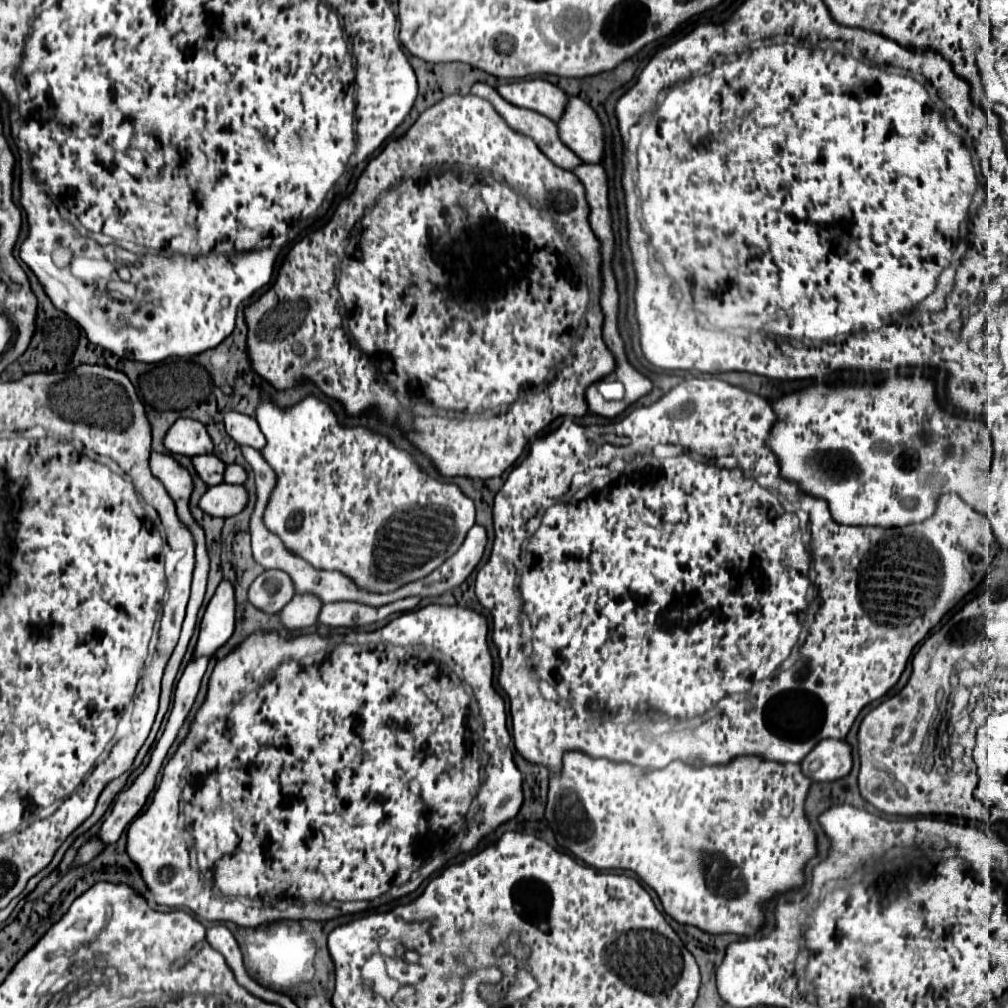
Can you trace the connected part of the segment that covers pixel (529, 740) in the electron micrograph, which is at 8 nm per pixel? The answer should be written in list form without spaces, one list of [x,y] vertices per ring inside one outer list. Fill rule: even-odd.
[[[686,378],[686,380],[684,380],[684,382],[680,382],[680,384],[678,384],[678,386],[674,386],[674,388],[672,388],[672,390],[668,390],[668,392],[666,392],[666,394],[664,394],[664,396],[662,396],[662,398],[660,398],[660,400],[656,400],[656,402],[654,402],[654,404],[650,404],[650,406],[642,406],[642,408],[634,408],[634,410],[632,410],[632,412],[630,412],[630,414],[628,414],[628,416],[624,416],[624,418],[622,418],[622,420],[620,420],[620,422],[614,422],[614,424],[610,424],[610,426],[606,426],[606,432],[614,432],[614,434],[616,434],[616,436],[622,436],[622,438],[628,438],[628,440],[630,440],[630,442],[631,442],[631,443],[630,443],[630,445],[629,445],[629,446],[630,446],[630,447],[631,447],[631,449],[632,449],[632,450],[633,450],[633,451],[634,451],[634,452],[635,452],[635,453],[636,453],[636,454],[637,454],[637,453],[638,453],[638,452],[639,452],[639,446],[642,446],[642,442],[648,442],[648,444],[646,444],[646,446],[654,446],[654,444],[658,444],[658,442],[668,442],[668,444],[680,444],[680,446],[684,446],[684,448],[688,448],[688,450],[698,450],[698,452],[700,452],[700,454],[702,454],[702,456],[736,456],[736,458],[738,458],[738,468],[740,468],[740,470],[738,470],[738,468],[730,468],[730,470],[728,470],[728,468],[718,468],[718,466],[716,466],[716,464],[702,464],[702,462],[696,462],[696,460],[694,460],[694,458],[690,458],[690,456],[688,456],[688,454],[686,454],[686,452],[684,452],[684,454],[680,454],[680,456],[672,456],[672,458],[664,458],[664,460],[658,460],[658,458],[656,458],[656,456],[654,456],[654,454],[652,454],[652,452],[648,452],[648,454],[642,454],[642,456],[640,456],[640,462],[638,462],[638,458],[636,458],[636,456],[634,456],[634,458],[632,458],[632,460],[630,460],[630,462],[628,462],[628,464],[630,464],[630,468],[628,468],[628,470],[626,470],[626,472],[620,472],[620,474],[610,474],[610,476],[600,476],[600,478],[594,478],[594,482],[590,482],[590,484],[586,484],[586,486],[584,486],[584,488],[580,488],[580,490],[578,490],[578,492],[576,492],[576,494],[574,494],[574,498],[572,498],[572,500],[570,500],[570,502],[556,502],[556,504],[554,504],[554,500],[558,500],[558,498],[560,498],[560,496],[562,496],[562,494],[564,494],[564,492],[566,492],[566,490],[568,490],[568,486],[570,486],[570,480],[572,480],[572,476],[574,476],[574,474],[575,474],[575,473],[577,473],[577,468],[581,468],[581,466],[582,466],[582,464],[581,464],[581,463],[582,463],[582,462],[583,462],[583,461],[585,461],[585,460],[586,460],[586,459],[587,459],[587,454],[585,454],[585,453],[584,453],[584,455],[583,455],[583,447],[584,447],[584,446],[586,446],[586,447],[587,447],[587,444],[588,444],[588,443],[587,443],[587,442],[588,442],[588,441],[587,441],[587,439],[586,439],[586,437],[585,437],[585,428],[582,428],[582,427],[581,427],[581,426],[580,426],[580,425],[578,425],[578,424],[577,424],[577,423],[576,423],[576,422],[575,422],[575,421],[573,421],[573,419],[571,419],[571,418],[569,418],[569,417],[565,417],[565,418],[564,418],[564,422],[562,422],[562,424],[560,424],[560,426],[558,426],[558,428],[556,428],[556,430],[552,430],[552,432],[548,432],[548,434],[546,434],[546,436],[542,436],[542,438],[538,438],[538,440],[534,440],[534,442],[532,442],[532,446],[530,446],[530,450],[528,450],[528,456],[526,456],[526,458],[524,458],[524,460],[522,460],[522,462],[520,462],[520,464],[518,464],[518,466],[516,466],[516,468],[514,468],[514,470],[512,470],[512,472],[510,472],[510,476],[508,476],[508,480],[506,480],[506,484],[504,484],[504,488],[502,488],[502,490],[500,490],[500,492],[498,492],[498,494],[496,494],[496,496],[498,496],[498,502],[494,502],[494,508],[492,508],[492,516],[493,516],[493,526],[494,526],[494,531],[495,531],[495,540],[494,540],[494,542],[493,542],[493,548],[492,548],[492,551],[491,551],[491,555],[490,555],[490,558],[489,558],[489,560],[488,560],[488,562],[486,562],[486,564],[484,564],[484,566],[483,566],[483,567],[481,567],[481,568],[480,568],[480,570],[478,570],[478,573],[477,573],[477,576],[476,576],[476,581],[475,581],[475,594],[476,594],[476,598],[478,598],[478,602],[480,602],[480,604],[482,604],[482,606],[484,606],[484,608],[486,608],[486,610],[488,610],[488,612],[490,612],[490,614],[492,614],[492,624],[494,624],[494,632],[492,632],[492,642],[494,642],[494,646],[496,646],[496,648],[498,648],[498,656],[500,656],[500,674],[498,674],[498,684],[500,684],[500,686],[502,686],[502,690],[504,690],[504,692],[506,692],[506,696],[508,696],[508,698],[510,698],[510,714],[512,714],[512,724],[514,724],[514,746],[516,746],[516,750],[518,750],[518,754],[520,754],[520,756],[522,756],[522,758],[524,758],[524,760],[528,760],[528,762],[532,762],[532,764],[538,764],[538,766],[546,766],[546,768],[548,768],[548,770],[550,770],[550,772],[552,772],[552,774],[560,774],[560,772],[562,772],[562,756],[564,756],[564,752],[572,752],[572,750],[580,750],[580,752],[584,752],[584,754],[588,754],[588,756],[594,756],[594,758],[606,758],[606,760],[610,760],[610,762],[626,762],[626,764],[632,764],[632,766],[638,766],[638,768],[642,768],[642,770],[658,770],[658,768],[664,768],[664,766],[668,766],[668,764],[670,764],[670,762],[674,762],[674,760],[680,760],[680,762],[684,762],[684,764],[690,764],[690,766],[722,766],[722,764],[728,764],[728,762],[732,762],[732,760],[734,760],[734,758],[738,758],[738,756],[758,756],[758,758],[764,758],[764,760],[772,760],[772,762],[782,762],[782,764],[786,764],[786,762],[800,762],[800,760],[802,760],[802,758],[804,758],[804,756],[806,756],[806,754],[808,754],[808,752],[810,752],[810,750],[812,750],[812,748],[814,748],[814,746],[816,746],[816,744],[818,744],[818,742],[820,742],[820,740],[824,740],[824,738],[834,738],[834,740],[844,740],[844,738],[846,738],[846,734],[848,734],[848,730],[850,730],[850,726],[852,726],[852,724],[854,724],[854,720],[856,720],[856,716],[858,716],[858,714],[860,714],[860,710],[862,710],[862,708],[864,708],[864,706],[868,706],[868,704],[870,704],[870,702],[874,702],[874,700],[878,700],[878,698],[882,698],[882,696],[884,696],[884,694],[886,694],[886,692],[888,692],[888,690],[890,690],[890,688],[892,688],[892,686],[894,686],[894,684],[896,684],[896,682],[898,682],[898,678],[900,678],[900,674],[902,674],[902,672],[904,672],[904,668],[906,668],[906,662],[908,662],[908,658],[910,658],[910,654],[912,654],[912,650],[914,650],[914,646],[916,646],[916,644],[918,644],[918,642],[920,642],[920,640],[924,640],[924,638],[926,638],[926,634],[928,634],[928,632],[930,632],[930,630],[932,630],[932,628],[934,628],[934,626],[936,626],[936,624],[938,624],[938,622],[940,622],[940,620],[942,620],[942,616],[944,616],[944,614],[946,614],[946,612],[948,612],[948,610],[952,610],[952,608],[954,608],[954,606],[956,606],[956,604],[958,604],[958,600],[960,600],[960,598],[964,598],[964,596],[966,596],[966,594],[968,594],[968,592],[970,592],[970,590],[972,590],[972,588],[974,588],[974,586],[978,586],[978,584],[980,584],[980,582],[982,582],[982,580],[984,580],[984,576],[986,576],[986,572],[988,572],[988,564],[990,564],[990,560],[992,560],[992,542],[994,542],[994,536],[992,536],[992,528],[990,528],[990,522],[988,522],[988,518],[986,518],[986,516],[984,516],[984,514],[980,514],[980,512],[978,512],[978,510],[974,510],[974,508],[972,508],[972,506],[968,506],[968,504],[966,504],[966,502],[964,502],[964,500],[962,500],[962,498],[960,498],[960,496],[958,496],[958,494],[944,494],[944,496],[940,496],[940,498],[938,498],[938,502],[936,502],[936,512],[934,512],[934,516],[930,516],[930,518],[928,518],[928,520],[926,520],[926,522],[920,522],[920,524],[910,524],[910,534],[922,534],[922,538],[926,538],[926,542],[930,542],[930,546],[934,546],[934,550],[938,550],[938,558],[942,558],[942,590],[938,590],[938,598],[934,598],[934,606],[930,606],[930,610],[926,610],[926,614],[918,614],[918,618],[914,618],[914,622],[906,622],[906,626],[882,626],[882,622],[874,622],[874,618],[870,618],[870,614],[866,614],[866,606],[862,606],[862,594],[858,594],[858,534],[874,534],[874,538],[878,538],[878,528],[876,528],[876,526],[846,526],[846,524],[836,524],[836,522],[834,522],[834,520],[832,520],[832,516],[830,516],[830,510],[828,510],[828,502],[824,502],[824,500],[820,500],[820,498],[816,498],[816,496],[810,496],[810,494],[804,494],[804,492],[802,492],[802,490],[800,490],[800,486],[798,486],[798,484],[794,484],[794,482],[788,482],[788,480],[784,480],[784,478],[782,478],[782,476],[780,476],[780,464],[778,464],[778,458],[776,458],[776,456],[774,456],[774,454],[772,454],[772,450],[770,450],[770,448],[768,448],[768,444],[766,444],[766,442],[768,442],[768,434],[770,434],[770,430],[772,430],[772,426],[774,426],[774,424],[776,424],[776,420],[778,420],[778,418],[776,418],[776,412],[774,412],[774,410],[772,410],[772,404],[770,404],[770,402],[768,402],[768,400],[766,400],[766,398],[762,398],[762,396],[760,396],[760,394],[754,394],[754,392],[748,392],[748,390],[744,390],[744,388],[738,388],[738,386],[732,386],[732,384],[728,384],[728,382],[724,382],[724,380],[718,380],[718,378]],[[780,502],[784,502],[784,506],[786,506],[786,508],[788,508],[788,506],[790,506],[790,502],[812,502],[812,504],[810,504],[810,510],[808,510],[808,514],[810,514],[810,550],[812,550],[812,556],[810,556],[810,552],[808,552],[808,548],[806,548],[806,544],[804,544],[804,540],[802,540],[802,530],[800,530],[800,522],[798,522],[798,516],[796,516],[796,514],[790,514],[790,512],[786,512],[786,510],[784,510],[784,508],[782,508],[782,504],[780,504]],[[526,539],[528,539],[528,542],[530,542],[530,544],[528,544],[528,546],[526,546],[526,568],[524,568],[524,570],[522,570],[522,580],[520,580],[520,591],[519,591],[519,588],[518,588],[518,587],[517,587],[517,586],[516,586],[516,585],[515,585],[515,579],[516,579],[516,566],[515,566],[515,565],[517,565],[517,564],[519,564],[519,562],[520,562],[520,554],[521,554],[521,545],[522,545],[522,543],[523,543],[523,542],[524,542],[524,541],[525,541],[525,540],[526,540]],[[552,552],[554,552],[554,554],[556,554],[556,552],[558,552],[558,554],[560,554],[560,558],[554,558],[554,554],[552,554]],[[812,558],[814,558],[814,562],[816,562],[816,566],[814,566],[814,568],[816,568],[816,572],[818,572],[818,582],[816,582],[816,584],[818,584],[818,588],[820,588],[820,612],[818,612],[818,616],[816,616],[816,620],[814,620],[814,624],[812,624],[812,626],[810,626],[810,634],[808,634],[808,638],[806,638],[806,642],[804,642],[804,646],[802,646],[802,650],[800,650],[800,652],[802,652],[802,656],[800,656],[800,660],[798,660],[798,664],[794,664],[794,666],[792,666],[792,668],[790,668],[790,670],[782,670],[782,672],[780,672],[780,666],[782,666],[782,662],[784,662],[784,660],[786,660],[786,658],[788,658],[788,656],[790,656],[790,652],[792,652],[792,648],[794,648],[794,646],[796,646],[796,642],[798,642],[798,636],[800,636],[800,626],[802,626],[802,622],[804,622],[804,616],[806,616],[806,608],[808,608],[808,602],[806,602],[806,590],[808,590],[808,586],[810,586],[810,580],[808,580],[808,570],[810,570],[810,564],[812,564]],[[520,596],[522,596],[522,602],[524,602],[524,611],[523,611],[523,607],[522,607],[522,608],[521,608],[521,609],[522,609],[522,612],[524,612],[524,613],[525,613],[525,612],[526,612],[526,616],[527,616],[527,617],[528,617],[528,619],[529,619],[529,618],[530,618],[530,619],[529,619],[529,621],[530,621],[530,624],[532,624],[532,633],[527,633],[527,635],[525,635],[525,633],[523,633],[523,630],[522,630],[522,636],[520,636]],[[538,678],[540,678],[540,681],[539,681],[539,683],[540,683],[540,682],[541,682],[541,681],[543,681],[543,680],[546,680],[546,682],[548,682],[548,684],[552,684],[552,686],[556,686],[556,688],[558,688],[558,696],[559,696],[559,700],[558,700],[558,701],[551,701],[551,700],[544,700],[544,698],[542,698],[542,696],[540,696],[540,692],[538,692]],[[712,710],[716,710],[716,716],[714,716],[714,718],[710,718],[710,720],[708,720],[708,722],[704,722],[704,724],[702,724],[702,726],[698,726],[698,728],[696,728],[696,730],[672,730],[672,732],[666,732],[666,734],[662,734],[662,736],[652,736],[652,734],[650,734],[650,732],[644,732],[644,730],[640,730],[640,728],[632,728],[632,724],[630,724],[630,722],[636,722],[636,720],[640,720],[640,718],[644,718],[644,716],[650,716],[650,714],[658,714],[658,716],[660,716],[660,718],[664,718],[664,720],[672,720],[672,718],[678,718],[678,720],[692,720],[692,718],[696,718],[696,716],[702,716],[702,714],[706,714],[706,712],[712,712]]]

